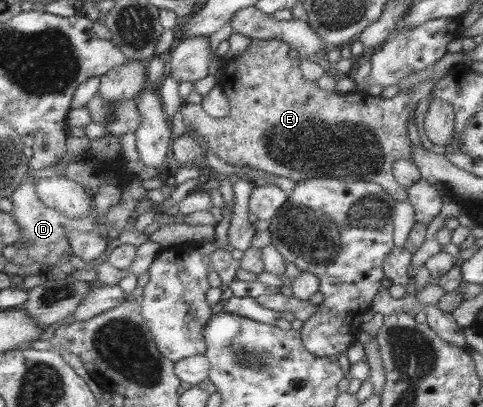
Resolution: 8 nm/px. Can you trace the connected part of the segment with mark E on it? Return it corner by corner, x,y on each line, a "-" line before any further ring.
280,38
251,39
241,54
225,61
223,66
223,70
233,78
233,106
227,116
213,119
200,104
186,103
180,108
184,124
189,124
215,157
227,165
275,174
295,183
305,178
375,183
395,201
407,202
406,188
399,186
392,176
392,164
397,160
411,160
411,144
406,134
409,113
415,112
414,108
422,98
430,97
430,90
437,80
415,85
408,95
398,92
387,99
357,90
345,94
327,93
317,86
316,80
310,81
301,75
300,58
290,58
287,55
289,48

